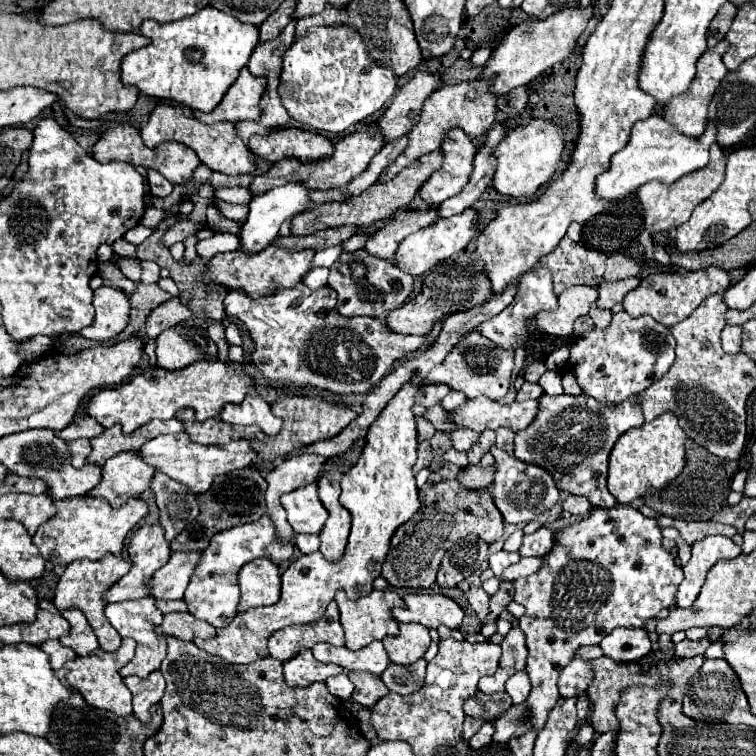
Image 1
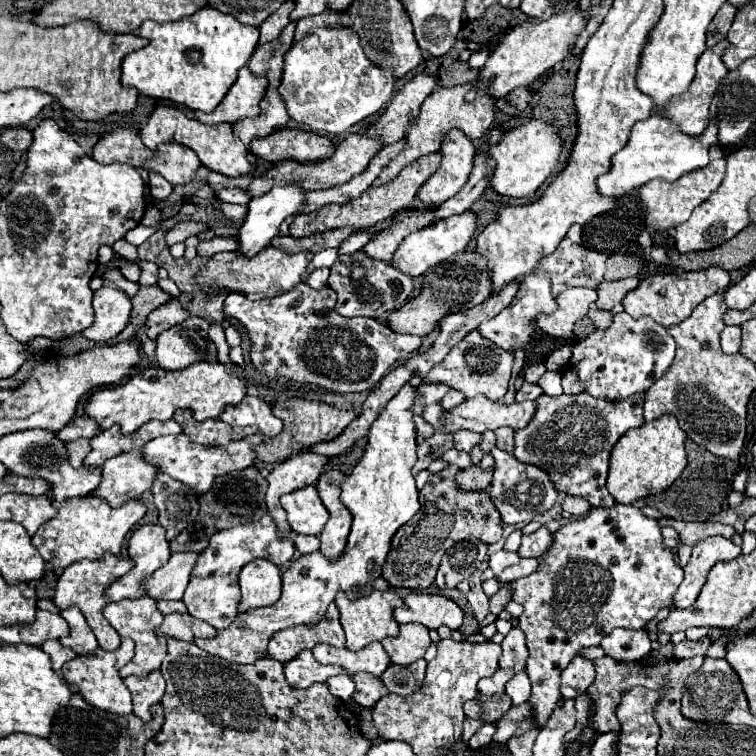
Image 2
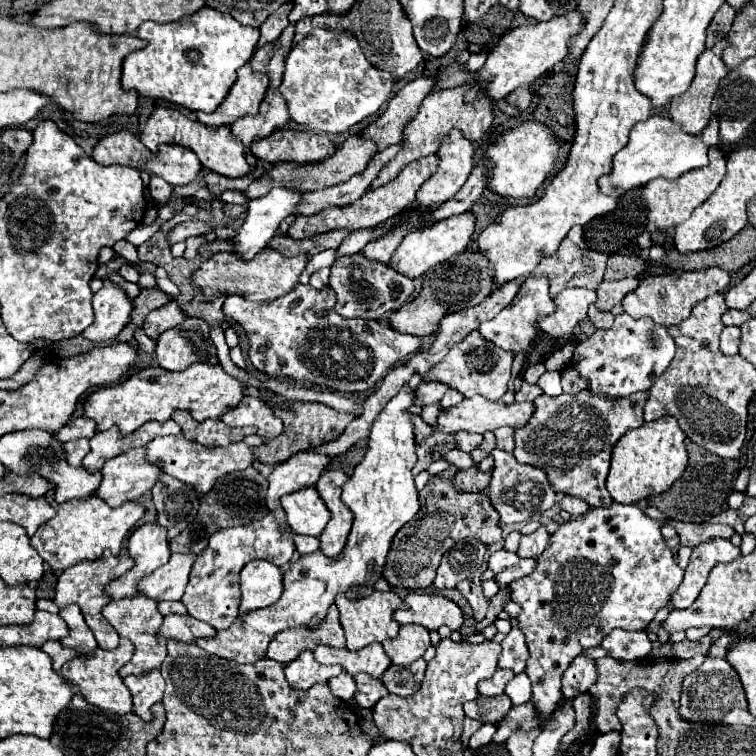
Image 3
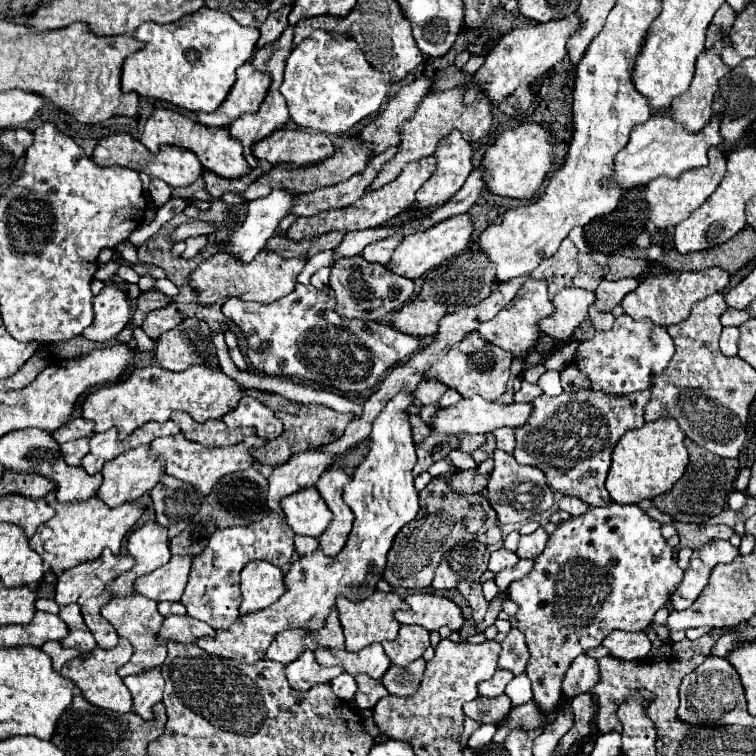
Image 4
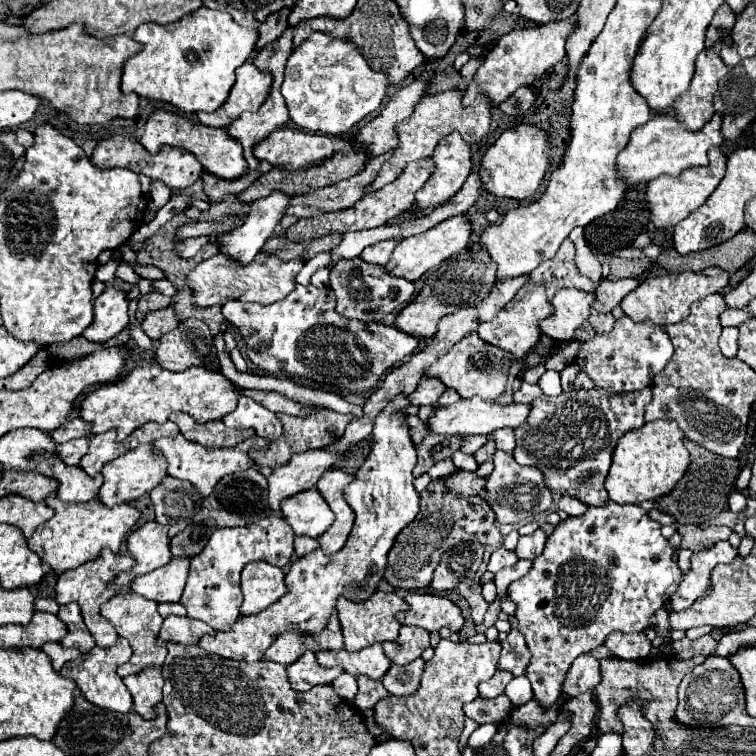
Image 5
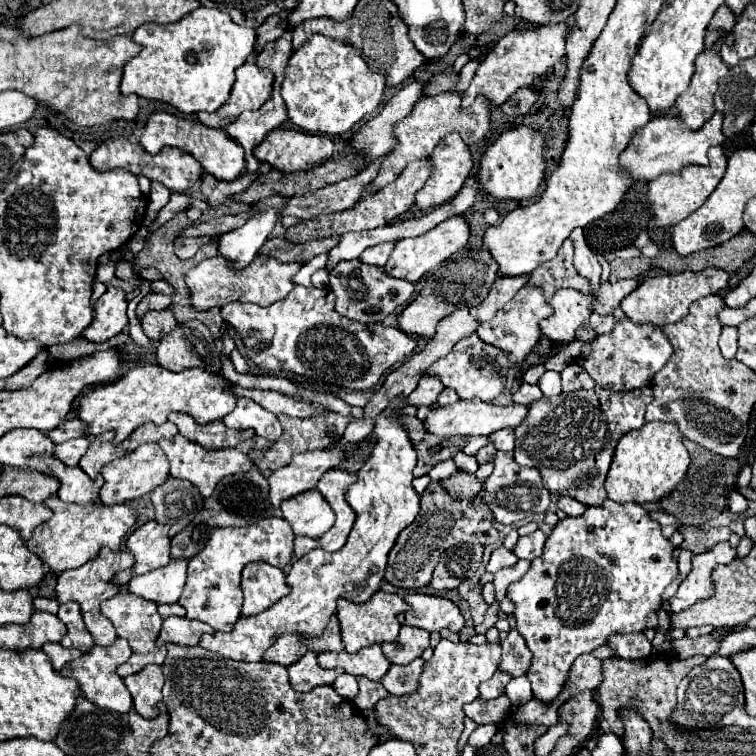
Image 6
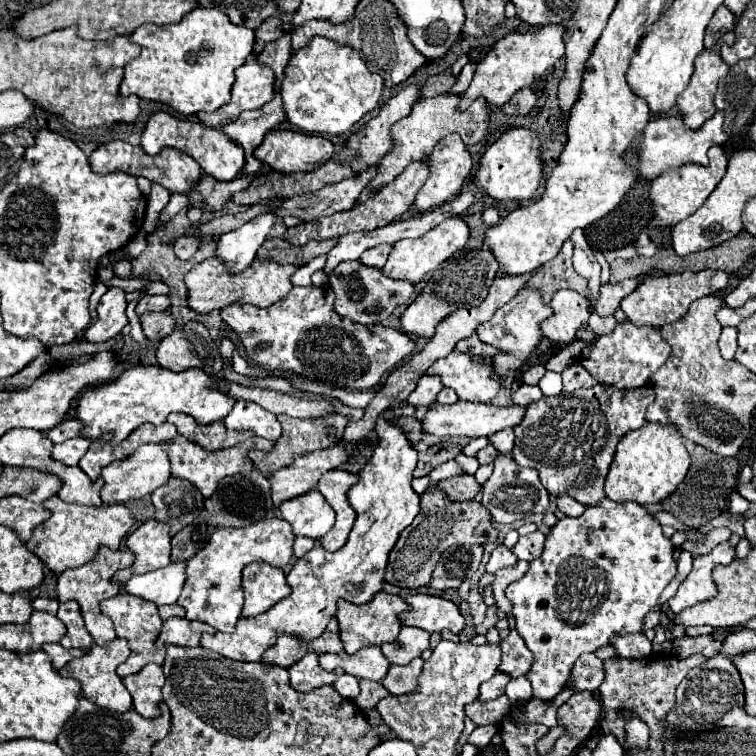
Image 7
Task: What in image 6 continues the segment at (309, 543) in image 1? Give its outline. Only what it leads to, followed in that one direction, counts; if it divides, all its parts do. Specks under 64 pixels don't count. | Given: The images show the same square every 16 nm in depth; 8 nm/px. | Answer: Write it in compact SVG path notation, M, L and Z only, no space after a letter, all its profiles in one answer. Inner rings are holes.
M296 536L296 540L294 540L294 554L298 558L302 558L306 552L310 552L314 548L318 548L318 540L312 540L308 536Z

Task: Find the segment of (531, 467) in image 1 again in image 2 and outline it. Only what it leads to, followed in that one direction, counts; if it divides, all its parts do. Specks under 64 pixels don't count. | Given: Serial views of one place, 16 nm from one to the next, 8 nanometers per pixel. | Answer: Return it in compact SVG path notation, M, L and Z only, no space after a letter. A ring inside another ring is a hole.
M492 448L492 456L496 460L496 470L494 470L494 480L488 488L494 506L498 508L502 522L506 524L526 524L530 522L536 514L550 510L556 500L558 500L558 490L552 484L552 478L548 476L548 472L544 472L538 466L530 466L530 464L520 464L512 454L500 450L500 448Z

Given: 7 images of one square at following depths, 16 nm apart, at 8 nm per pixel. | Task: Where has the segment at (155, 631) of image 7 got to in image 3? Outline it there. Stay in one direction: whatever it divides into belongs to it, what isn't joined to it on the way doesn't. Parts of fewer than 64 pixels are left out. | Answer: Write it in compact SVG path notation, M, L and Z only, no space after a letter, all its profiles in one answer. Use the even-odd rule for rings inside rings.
M138 596L138 598L128 598L128 600L114 600L108 602L102 610L102 614L106 616L106 620L114 626L114 630L120 636L126 636L134 642L134 656L130 660L130 664L120 668L120 676L126 678L130 674L138 674L144 676L146 672L160 668L162 660L166 658L166 640L160 638L158 630L162 624L162 614L156 608L156 600L150 600L146 596Z

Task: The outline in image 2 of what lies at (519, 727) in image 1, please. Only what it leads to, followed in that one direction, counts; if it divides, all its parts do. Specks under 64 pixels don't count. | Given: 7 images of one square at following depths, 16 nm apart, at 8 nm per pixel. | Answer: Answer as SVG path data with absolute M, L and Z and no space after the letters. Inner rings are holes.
M520 704L520 706L512 706L500 720L494 722L496 726L496 734L494 734L494 742L508 742L510 736L514 734L524 734L528 732L534 724L532 722L532 712L528 708L528 704Z

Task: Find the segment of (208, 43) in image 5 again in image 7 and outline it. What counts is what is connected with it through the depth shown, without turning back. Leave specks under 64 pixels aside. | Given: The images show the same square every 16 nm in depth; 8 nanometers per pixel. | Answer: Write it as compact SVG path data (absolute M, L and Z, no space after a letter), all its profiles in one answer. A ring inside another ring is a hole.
M196 8L186 14L180 22L168 26L144 24L132 36L132 42L142 46L142 52L124 68L124 80L120 84L120 96L136 94L146 100L156 100L172 106L180 114L196 114L200 110L214 112L230 100L230 88L234 84L234 70L242 66L254 50L254 30L246 26L236 26L228 14L214 8Z

